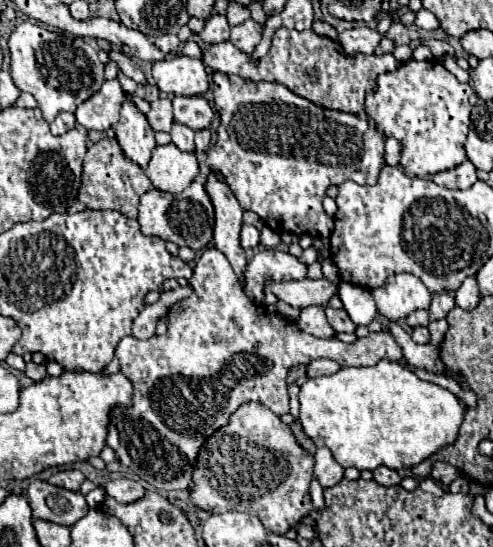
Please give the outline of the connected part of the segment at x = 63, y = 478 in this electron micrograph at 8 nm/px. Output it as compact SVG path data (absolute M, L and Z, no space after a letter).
M68 469L68 471L58 471L58 473L54 473L48 481L50 481L52 485L58 485L58 487L64 487L64 489L70 489L70 491L78 491L84 479L86 479L86 477L84 477L80 471Z

